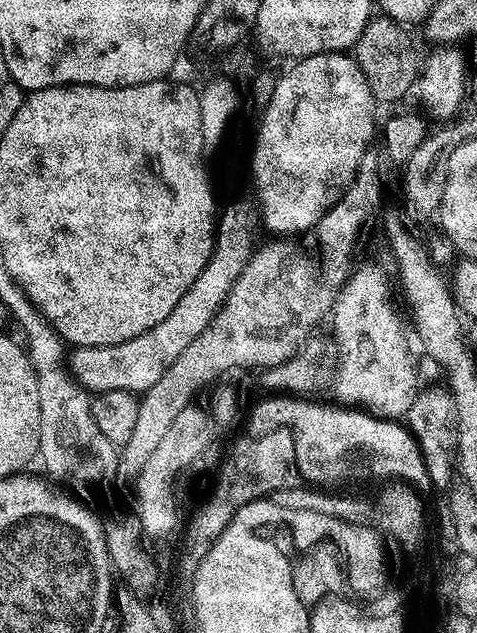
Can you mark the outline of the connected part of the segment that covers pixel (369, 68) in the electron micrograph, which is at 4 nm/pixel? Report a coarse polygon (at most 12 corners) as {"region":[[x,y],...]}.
{"region":[[373,16],[354,57],[377,103],[400,102],[418,82],[403,25]]}

